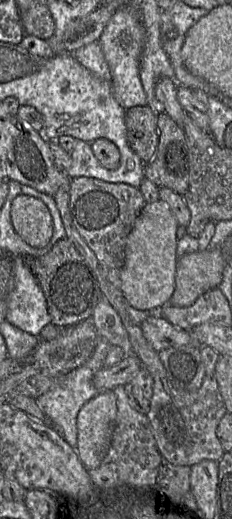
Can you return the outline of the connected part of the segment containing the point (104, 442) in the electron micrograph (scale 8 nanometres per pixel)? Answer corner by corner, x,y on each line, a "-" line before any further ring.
112,390
100,391
80,409
77,416
78,443
73,449
88,470
99,467
105,458
116,416
117,401

